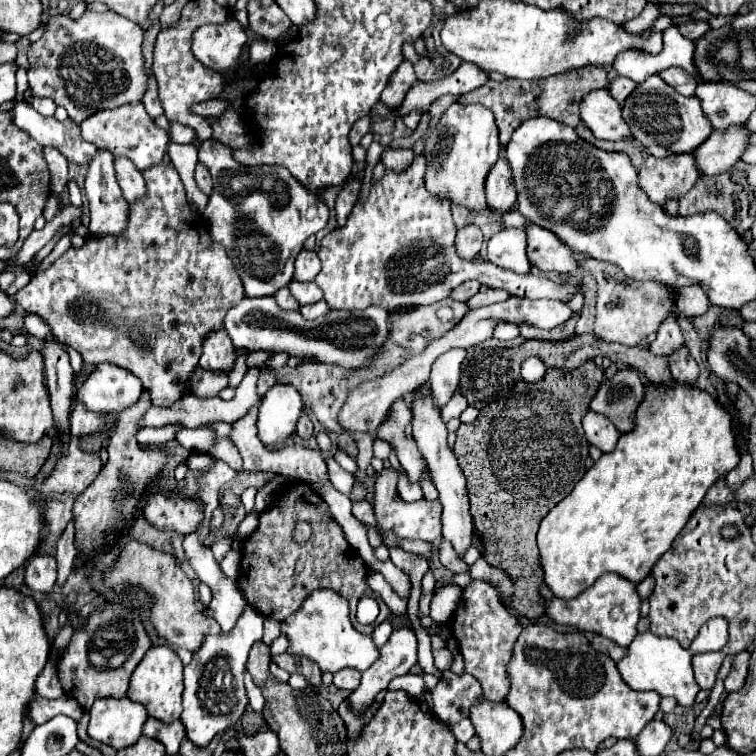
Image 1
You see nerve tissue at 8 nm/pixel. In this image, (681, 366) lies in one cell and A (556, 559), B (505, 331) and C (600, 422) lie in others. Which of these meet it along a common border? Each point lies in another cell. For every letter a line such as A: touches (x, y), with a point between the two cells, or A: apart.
A: touches (684, 385)
B: apart
C: apart

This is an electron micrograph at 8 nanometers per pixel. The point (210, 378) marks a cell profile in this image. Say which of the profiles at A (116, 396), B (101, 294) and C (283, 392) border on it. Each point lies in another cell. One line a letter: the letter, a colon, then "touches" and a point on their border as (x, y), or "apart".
A: apart
B: touches (189, 378)
C: apart

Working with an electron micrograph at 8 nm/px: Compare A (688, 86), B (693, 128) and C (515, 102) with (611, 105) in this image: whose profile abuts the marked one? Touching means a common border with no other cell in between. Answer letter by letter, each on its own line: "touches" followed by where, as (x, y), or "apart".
A: apart
B: touches (627, 121)
C: touches (583, 98)

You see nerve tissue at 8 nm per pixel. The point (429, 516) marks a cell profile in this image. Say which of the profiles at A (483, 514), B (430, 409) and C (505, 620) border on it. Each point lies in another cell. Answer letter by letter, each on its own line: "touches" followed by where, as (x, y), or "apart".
A: apart
B: touches (440, 517)
C: apart

